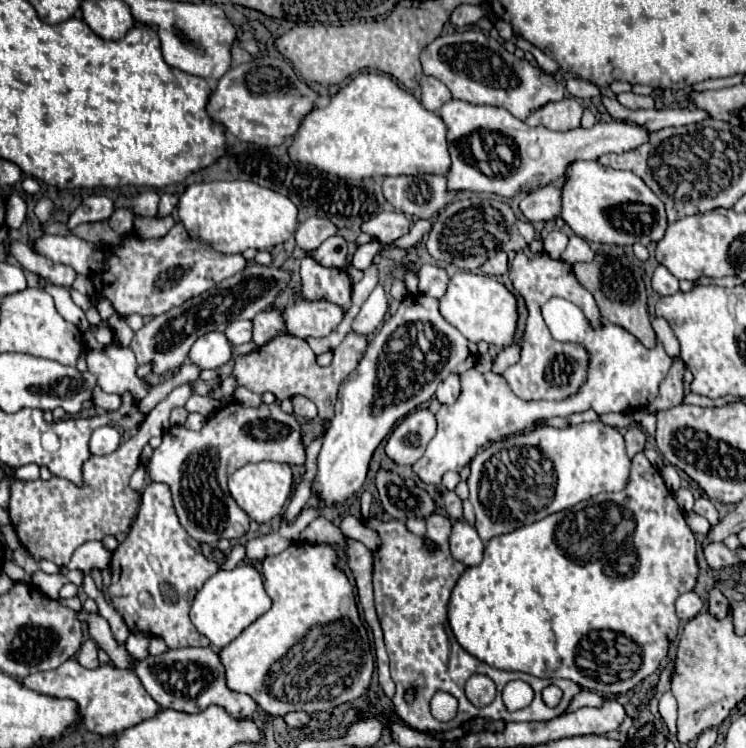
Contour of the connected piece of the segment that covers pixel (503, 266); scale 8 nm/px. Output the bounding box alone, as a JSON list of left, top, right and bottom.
[481,251,509,277]

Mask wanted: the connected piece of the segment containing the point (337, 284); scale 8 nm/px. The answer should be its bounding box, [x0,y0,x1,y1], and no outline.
[301,255,353,311]

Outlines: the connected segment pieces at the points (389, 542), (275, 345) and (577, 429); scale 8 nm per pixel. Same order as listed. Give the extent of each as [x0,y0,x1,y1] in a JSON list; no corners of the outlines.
[[363,513,581,731],[231,331,367,419],[467,421,631,541]]

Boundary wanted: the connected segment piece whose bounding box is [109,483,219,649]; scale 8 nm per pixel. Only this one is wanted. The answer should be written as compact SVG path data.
M149 483L143 489L139 521L133 523L127 539L113 551L111 571L111 603L131 631L163 637L169 649L211 645L189 621L189 607L197 589L219 571L219 565L207 561L199 543L189 539L187 531L179 525L167 485Z

